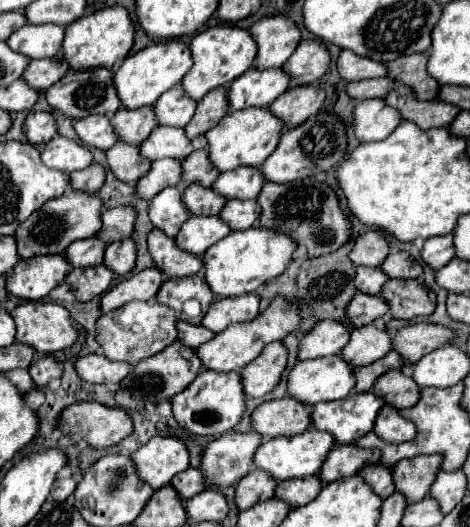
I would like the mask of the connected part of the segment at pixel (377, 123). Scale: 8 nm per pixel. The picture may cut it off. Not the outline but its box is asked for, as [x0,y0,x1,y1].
[353,100,401,142]

